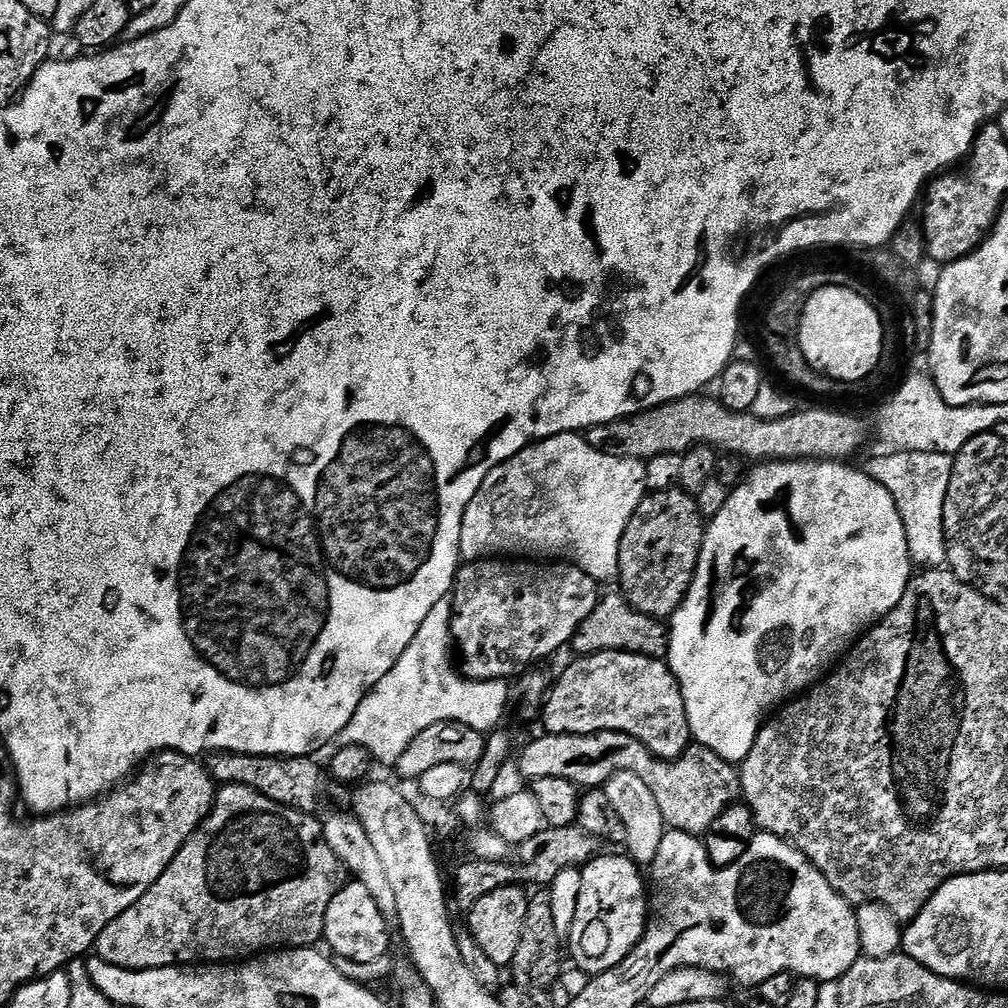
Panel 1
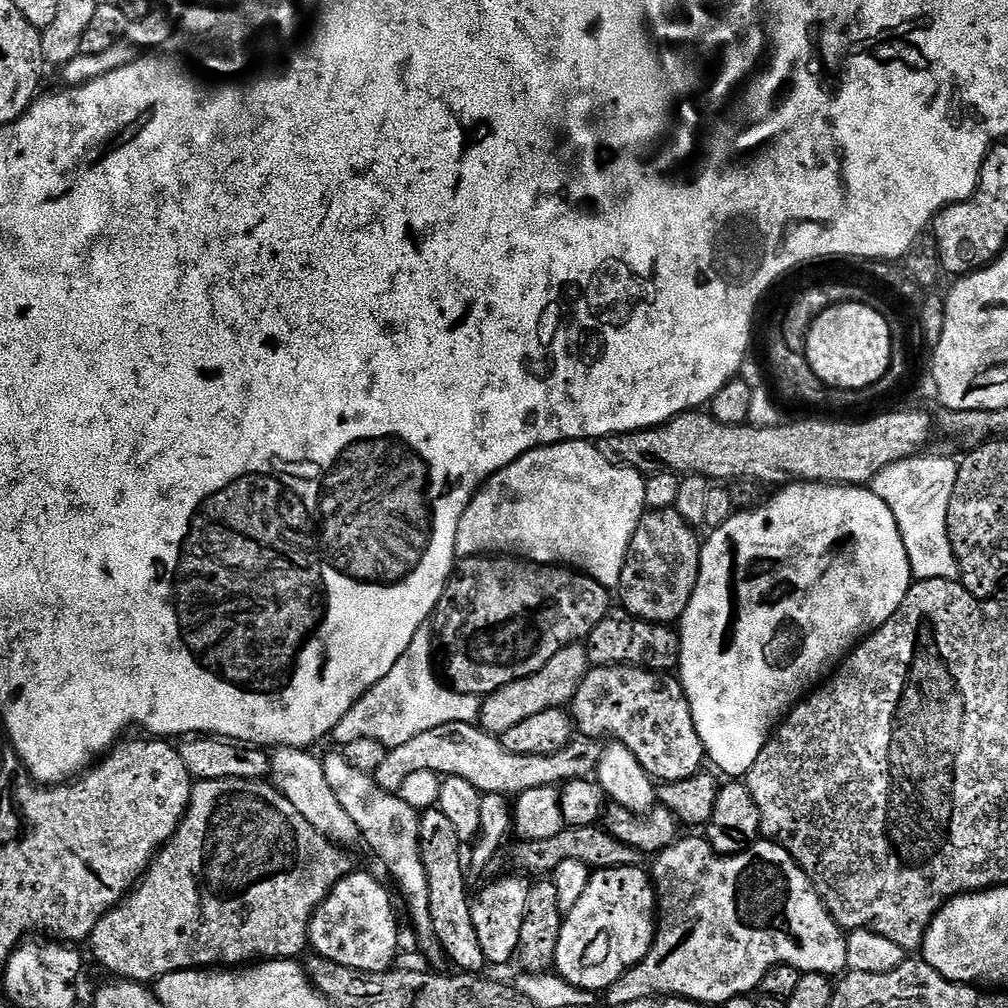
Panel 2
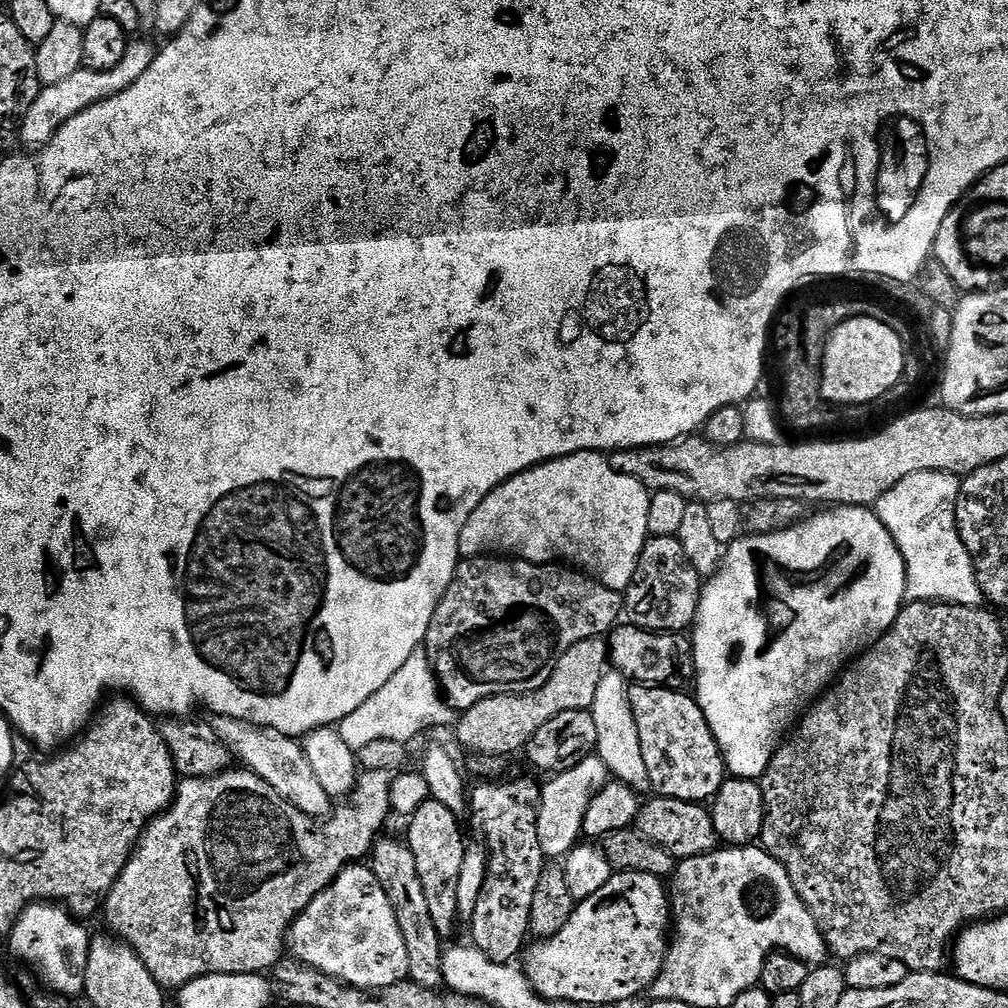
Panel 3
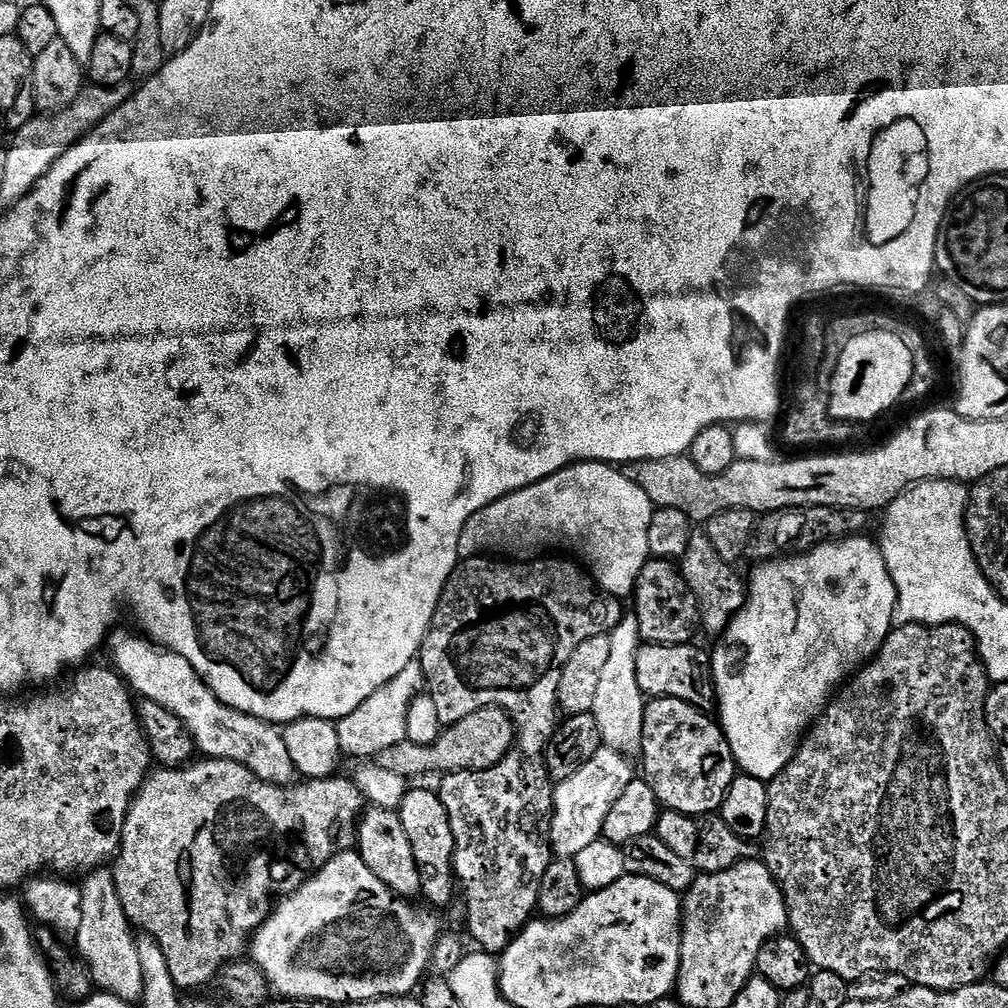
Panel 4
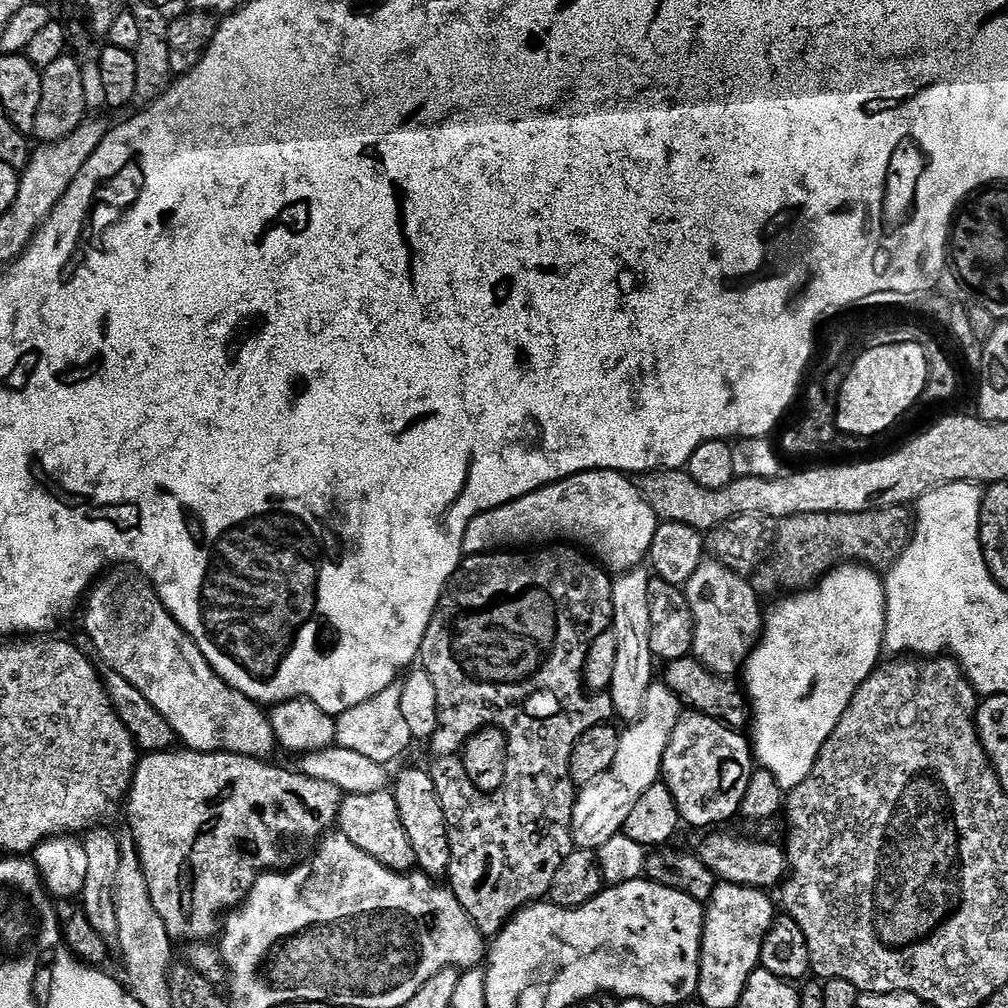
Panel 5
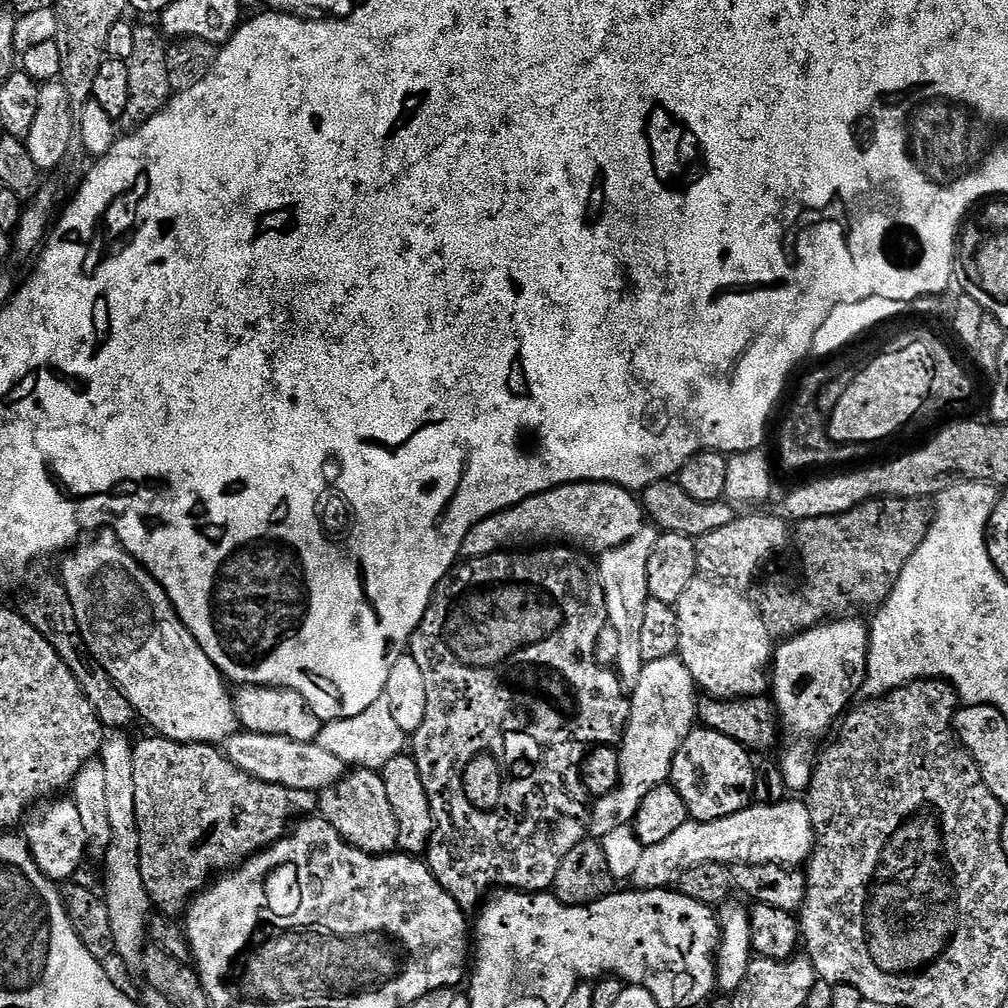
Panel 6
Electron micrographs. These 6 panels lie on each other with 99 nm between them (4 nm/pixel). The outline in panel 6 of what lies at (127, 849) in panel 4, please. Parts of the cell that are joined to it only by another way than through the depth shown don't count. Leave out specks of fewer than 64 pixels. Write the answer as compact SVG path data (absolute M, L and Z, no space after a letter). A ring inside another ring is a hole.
M159 734L149 737L149 740L137 739L132 750L134 802L138 810L142 882L146 882L148 896L157 913L179 917L194 897L209 887L213 878L239 869L248 857L278 843L293 822L311 817L317 811L317 793L262 782L235 768L227 756L211 744L183 744Z

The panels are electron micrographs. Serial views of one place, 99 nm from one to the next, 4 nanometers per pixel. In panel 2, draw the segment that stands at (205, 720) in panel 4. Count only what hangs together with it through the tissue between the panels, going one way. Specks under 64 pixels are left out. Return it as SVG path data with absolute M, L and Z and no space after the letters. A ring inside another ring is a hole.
M277 747L270 756L271 783L280 789L281 794L294 806L294 810L298 810L298 814L302 814L302 818L306 818L306 822L310 822L310 826L318 830L318 834L322 834L332 844L352 850L352 847L356 843L359 845L362 840L358 826L354 826L354 818L346 814L342 802L338 802L334 790L330 790L330 782L326 782L323 759L319 755L311 756L312 754L302 748Z

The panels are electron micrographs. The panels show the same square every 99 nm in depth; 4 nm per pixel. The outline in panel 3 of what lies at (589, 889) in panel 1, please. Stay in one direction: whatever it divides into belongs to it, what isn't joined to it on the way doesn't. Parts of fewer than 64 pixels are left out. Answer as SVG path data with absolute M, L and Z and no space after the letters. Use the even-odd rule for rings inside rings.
M616 872L598 894L590 894L590 898L577 903L570 922L566 922L558 934L541 939L523 953L522 971L537 995L547 1000L568 1000L585 1006L594 1003L619 1006L623 1000L632 1000L643 992L645 995L651 989L664 965L669 943L670 896L665 881L650 874Z

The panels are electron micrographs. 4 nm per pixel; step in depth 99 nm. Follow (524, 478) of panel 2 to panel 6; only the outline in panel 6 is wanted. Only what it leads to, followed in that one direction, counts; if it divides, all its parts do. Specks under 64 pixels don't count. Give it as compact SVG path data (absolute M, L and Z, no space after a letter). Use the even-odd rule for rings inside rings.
M564 484L526 498L513 508L504 508L475 524L470 534L466 534L461 557L495 556L509 550L532 550L537 546L575 546L589 553L609 552L634 538L645 523L641 501L632 496L635 495L631 491L616 484Z

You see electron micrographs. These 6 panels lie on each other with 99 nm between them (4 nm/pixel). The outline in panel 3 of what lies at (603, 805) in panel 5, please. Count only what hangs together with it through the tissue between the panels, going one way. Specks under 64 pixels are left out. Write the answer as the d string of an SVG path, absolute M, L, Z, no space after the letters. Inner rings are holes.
M589 754L565 772L553 775L548 785L540 789L540 804L537 806L538 842L545 857L563 858L576 847L582 836L582 818L586 818L586 806L594 794L610 783L610 773L596 754Z

